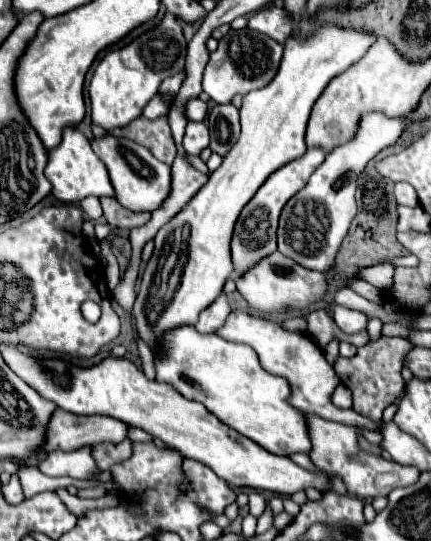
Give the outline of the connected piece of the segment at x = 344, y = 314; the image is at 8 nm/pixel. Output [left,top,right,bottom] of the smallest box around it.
[333,306,367,334]

